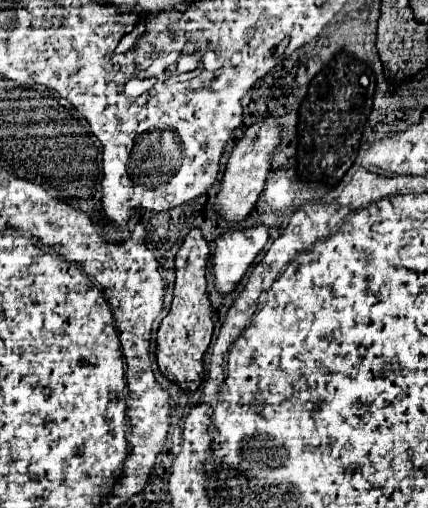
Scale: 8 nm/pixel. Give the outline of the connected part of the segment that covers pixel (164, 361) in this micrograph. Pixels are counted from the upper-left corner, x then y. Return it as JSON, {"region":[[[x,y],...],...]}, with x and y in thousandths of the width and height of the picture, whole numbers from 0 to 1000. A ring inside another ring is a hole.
{"region":[[[444,451],[444,459],[430,467],[430,478],[421,482],[411,498],[411,561],[407,561],[407,589],[397,616],[379,628],[369,648],[369,722],[374,730],[411,750],[421,762],[458,770],[472,746],[472,703],[491,679],[495,667],[495,600],[486,589],[486,553],[481,553],[481,522],[486,522],[491,490],[472,467],[472,455]]]}

